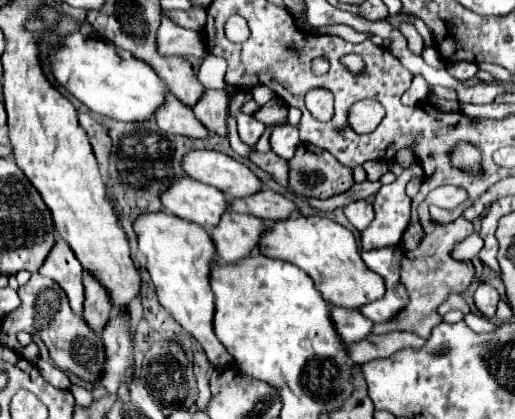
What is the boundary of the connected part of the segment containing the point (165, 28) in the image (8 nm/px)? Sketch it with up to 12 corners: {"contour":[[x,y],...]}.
{"contour":[[167,17],[157,29],[157,49],[163,57],[193,55],[207,49],[195,31]]}

